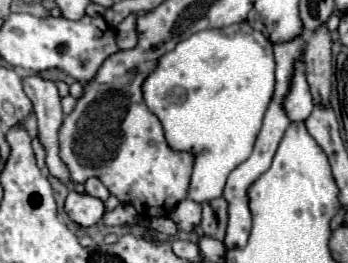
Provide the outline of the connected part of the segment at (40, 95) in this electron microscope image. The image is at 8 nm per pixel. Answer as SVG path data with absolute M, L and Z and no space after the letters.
M32 74L22 80L24 92L34 104L34 112L38 118L38 138L46 150L46 166L54 178L68 184L76 192L85 192L83 184L76 184L70 180L68 166L60 158L60 144L58 144L58 132L64 120L64 112L60 106L58 88L54 82L42 80L40 76Z

